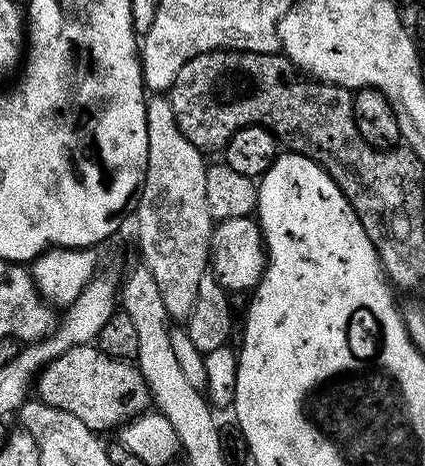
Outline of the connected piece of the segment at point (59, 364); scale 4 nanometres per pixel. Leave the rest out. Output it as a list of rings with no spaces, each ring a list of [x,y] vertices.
[[[95,343],[76,344],[58,354],[58,358],[40,369],[34,381],[34,392],[40,402],[69,411],[97,434],[119,429],[135,416],[149,411],[152,404],[152,393],[139,367],[127,359],[102,354]]]

